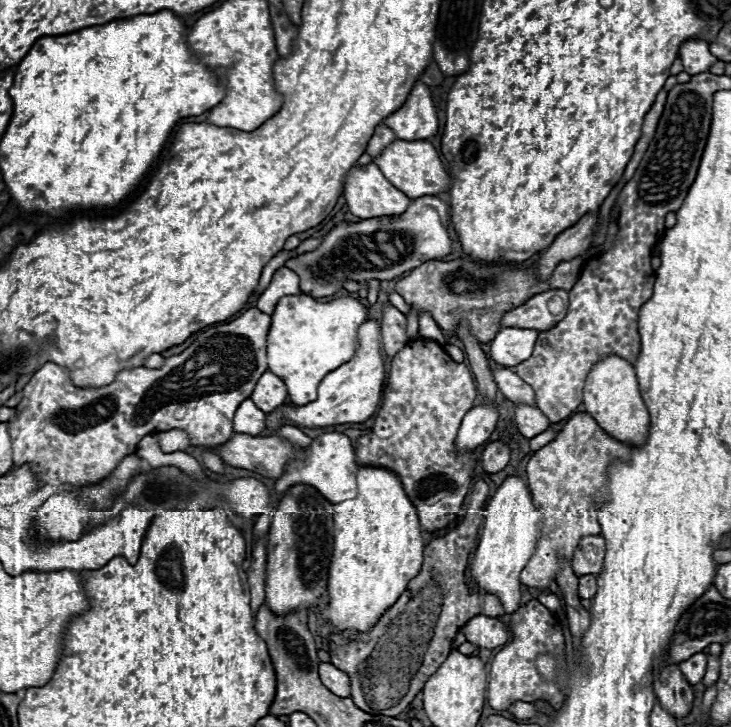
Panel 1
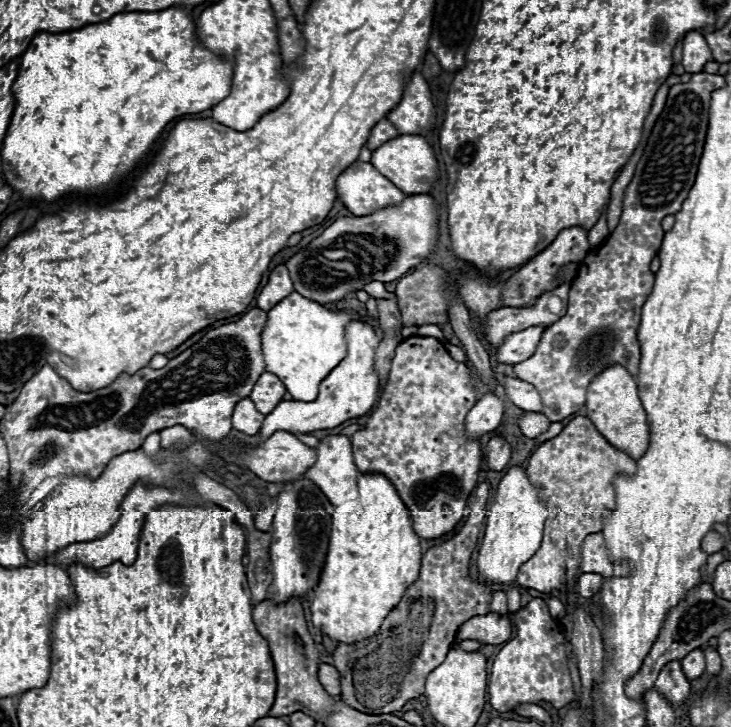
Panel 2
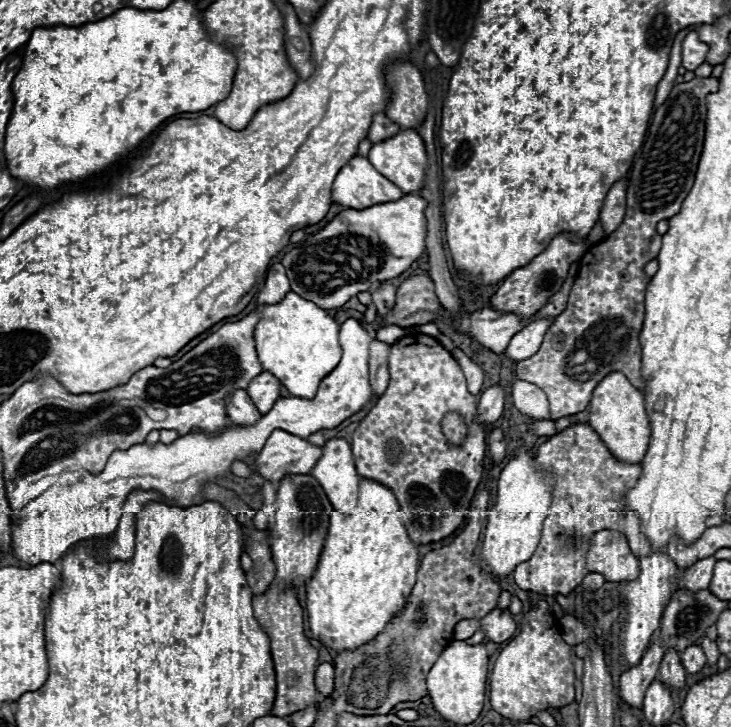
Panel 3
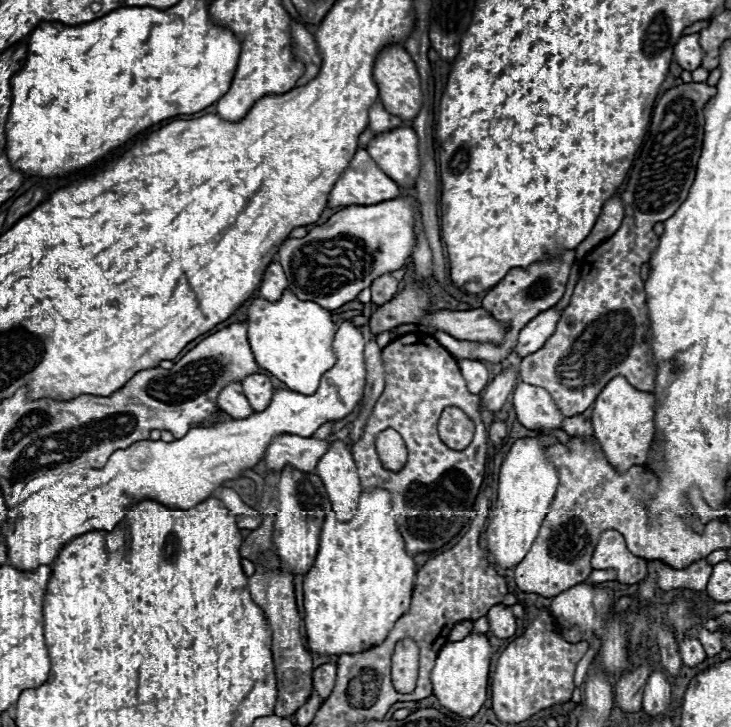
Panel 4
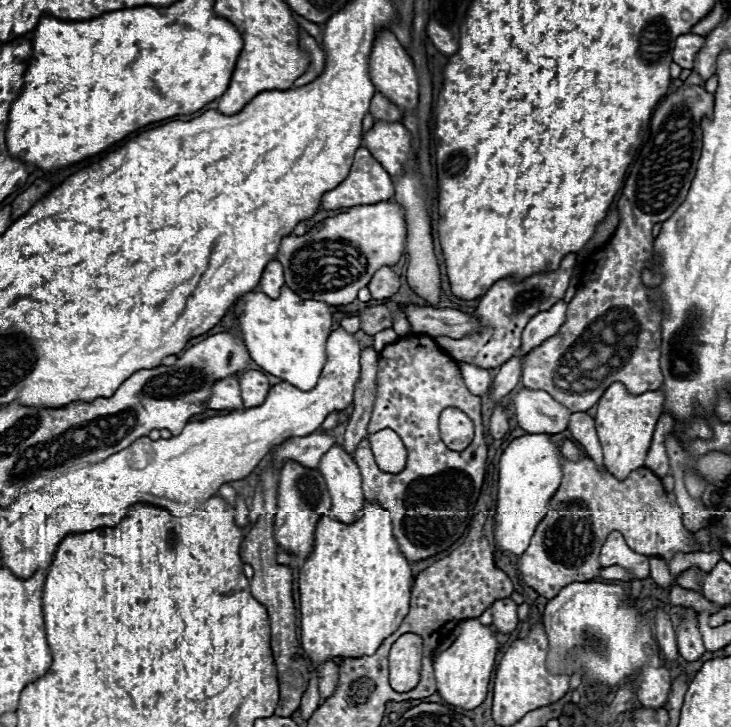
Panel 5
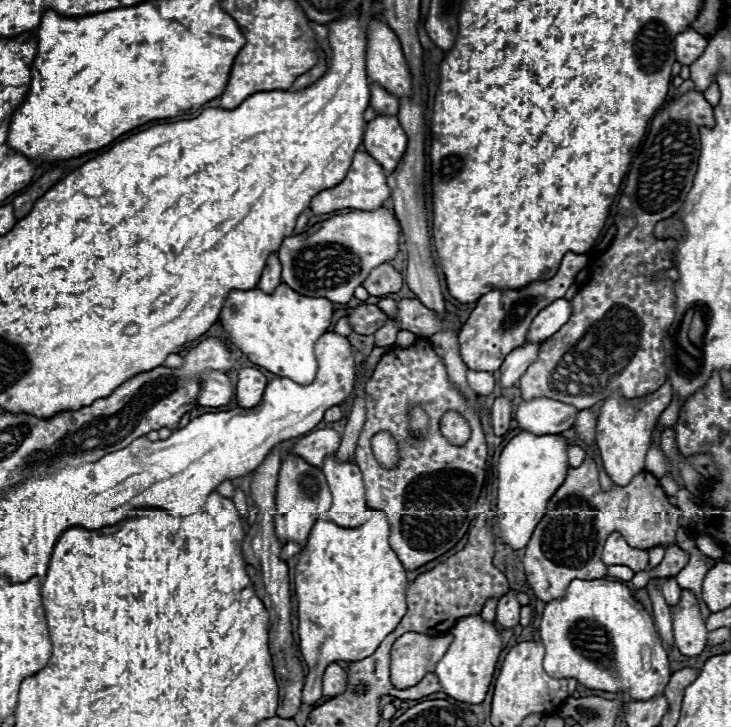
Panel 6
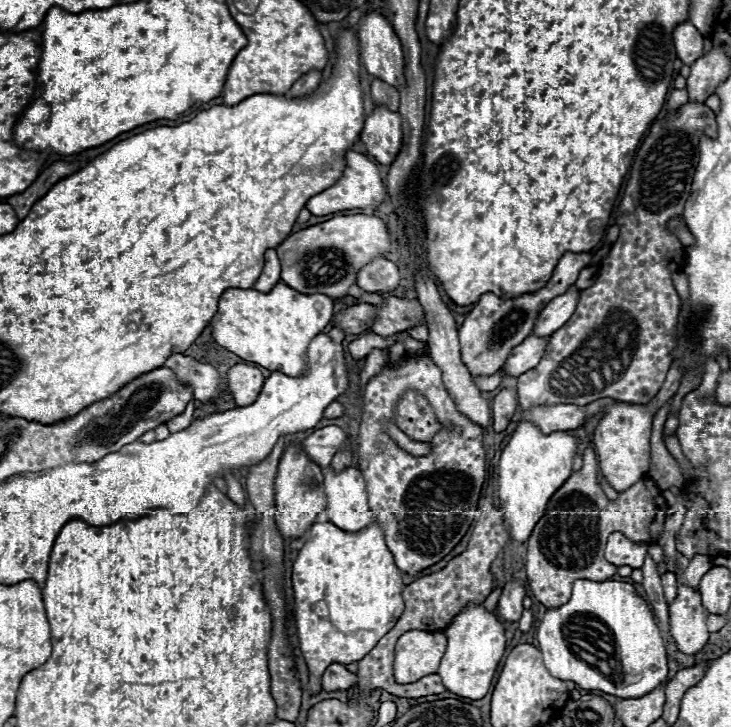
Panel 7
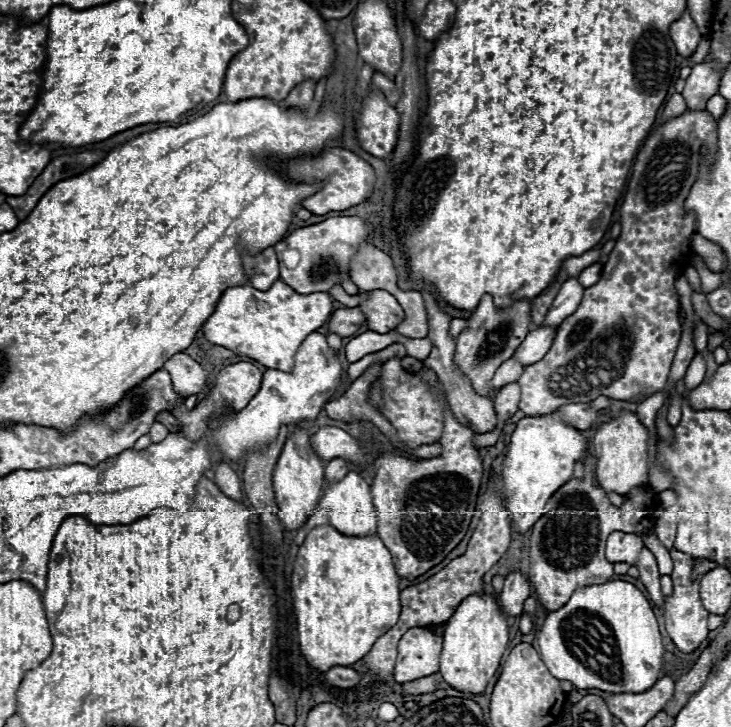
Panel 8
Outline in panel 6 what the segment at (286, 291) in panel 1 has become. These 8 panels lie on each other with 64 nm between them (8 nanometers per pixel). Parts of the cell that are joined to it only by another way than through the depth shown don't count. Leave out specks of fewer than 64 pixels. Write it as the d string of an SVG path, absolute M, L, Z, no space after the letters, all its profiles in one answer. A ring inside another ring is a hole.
M270 254L268 256L268 262L266 262L266 268L262 272L262 278L258 282L258 290L266 292L266 294L272 294L280 284L282 284L282 278L280 278L280 260L276 254Z

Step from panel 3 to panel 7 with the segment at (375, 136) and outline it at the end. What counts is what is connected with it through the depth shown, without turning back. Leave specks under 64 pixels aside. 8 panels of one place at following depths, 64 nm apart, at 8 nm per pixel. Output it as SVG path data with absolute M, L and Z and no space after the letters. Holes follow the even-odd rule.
M378 78L372 80L372 100L374 104L382 104L388 110L398 110L398 100L400 100L400 92L394 86L384 86L384 82L380 82Z

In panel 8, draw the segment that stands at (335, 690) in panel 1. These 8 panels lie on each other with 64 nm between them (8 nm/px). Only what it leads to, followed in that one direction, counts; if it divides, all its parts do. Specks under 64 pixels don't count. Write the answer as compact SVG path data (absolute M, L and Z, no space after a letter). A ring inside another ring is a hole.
M334 666L332 670L324 673L324 680L329 685L339 688L352 688L356 684L360 684L362 674L352 670L352 668L344 668L344 666Z

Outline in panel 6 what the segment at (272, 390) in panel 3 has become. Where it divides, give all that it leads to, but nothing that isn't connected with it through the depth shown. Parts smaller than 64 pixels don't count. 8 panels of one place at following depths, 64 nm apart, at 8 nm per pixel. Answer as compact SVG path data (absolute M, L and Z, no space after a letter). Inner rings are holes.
M240 368L236 374L236 400L238 406L252 408L256 402L260 402L264 388L268 380L266 376L256 368Z

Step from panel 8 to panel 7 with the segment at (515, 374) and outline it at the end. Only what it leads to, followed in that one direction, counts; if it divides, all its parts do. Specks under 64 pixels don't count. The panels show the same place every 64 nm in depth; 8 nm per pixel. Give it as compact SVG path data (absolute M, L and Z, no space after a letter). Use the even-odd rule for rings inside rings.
M502 368L500 372L496 372L496 374L492 374L492 376L486 376L486 378L478 378L478 380L474 380L474 382L476 382L476 386L478 386L482 392L490 392L490 390L498 388L504 378L506 378L506 370Z

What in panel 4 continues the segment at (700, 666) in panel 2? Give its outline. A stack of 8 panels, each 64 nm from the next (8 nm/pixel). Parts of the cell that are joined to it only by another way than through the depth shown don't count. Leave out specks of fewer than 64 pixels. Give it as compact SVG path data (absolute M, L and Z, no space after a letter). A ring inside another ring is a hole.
M688 636L688 638L684 638L680 642L680 656L682 656L682 662L692 668L692 666L700 664L706 658L706 652L704 652L704 648L702 648L698 638Z

